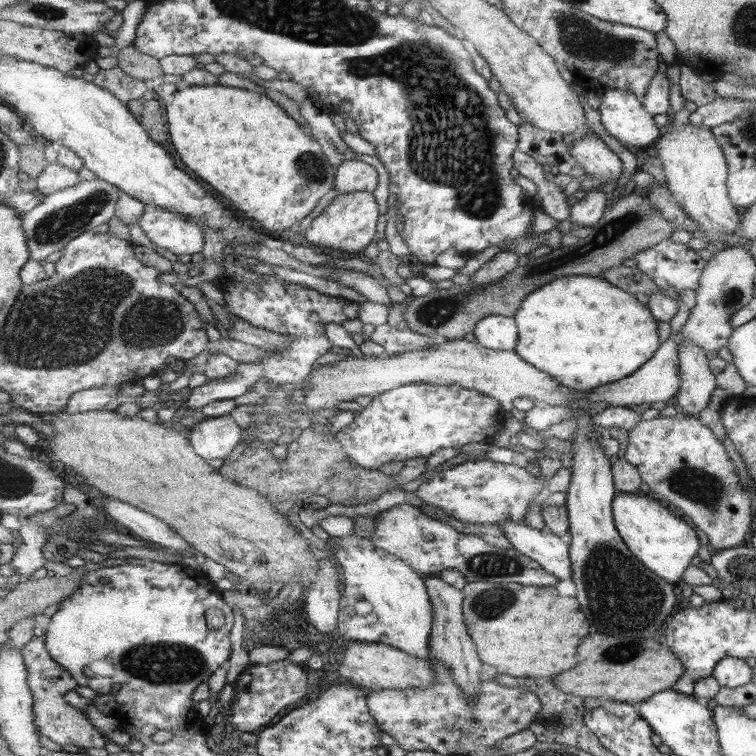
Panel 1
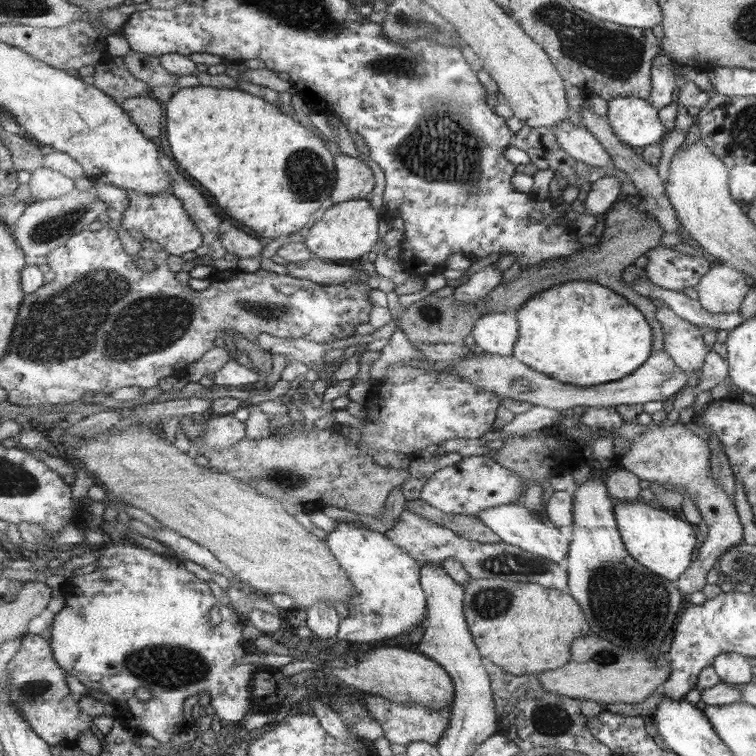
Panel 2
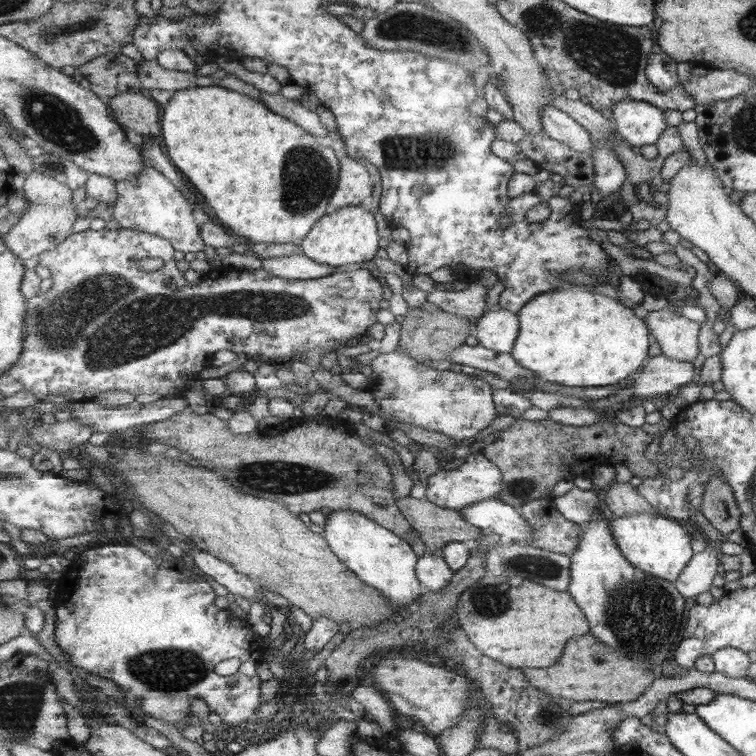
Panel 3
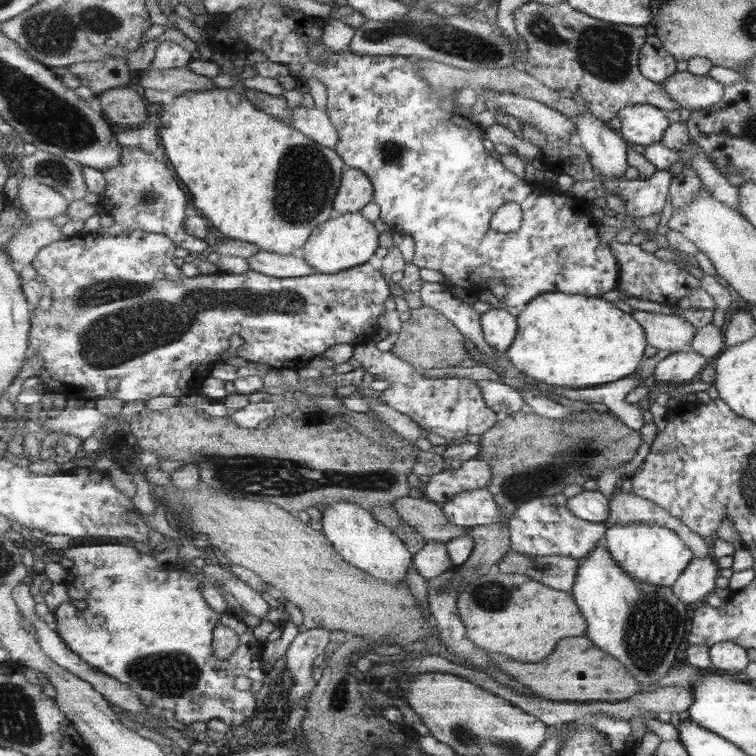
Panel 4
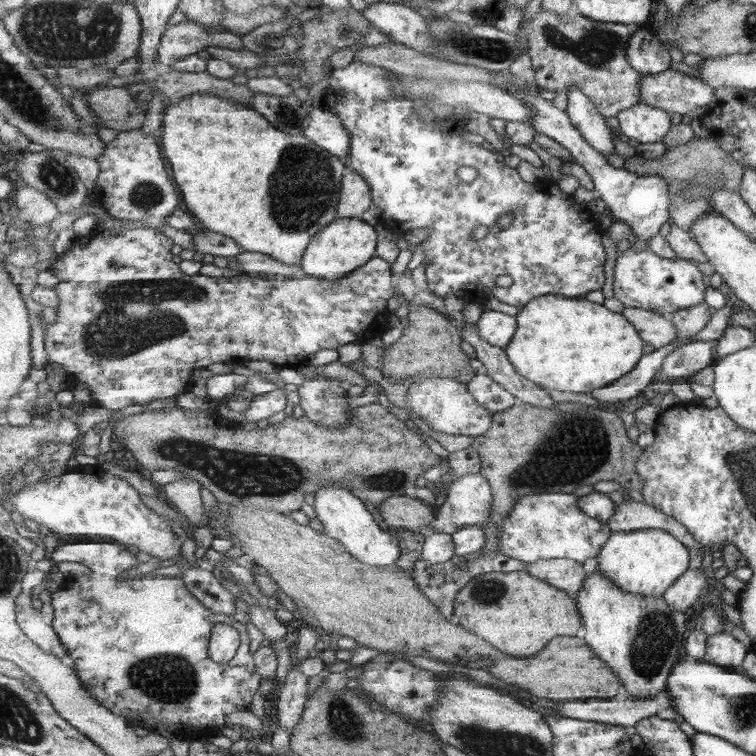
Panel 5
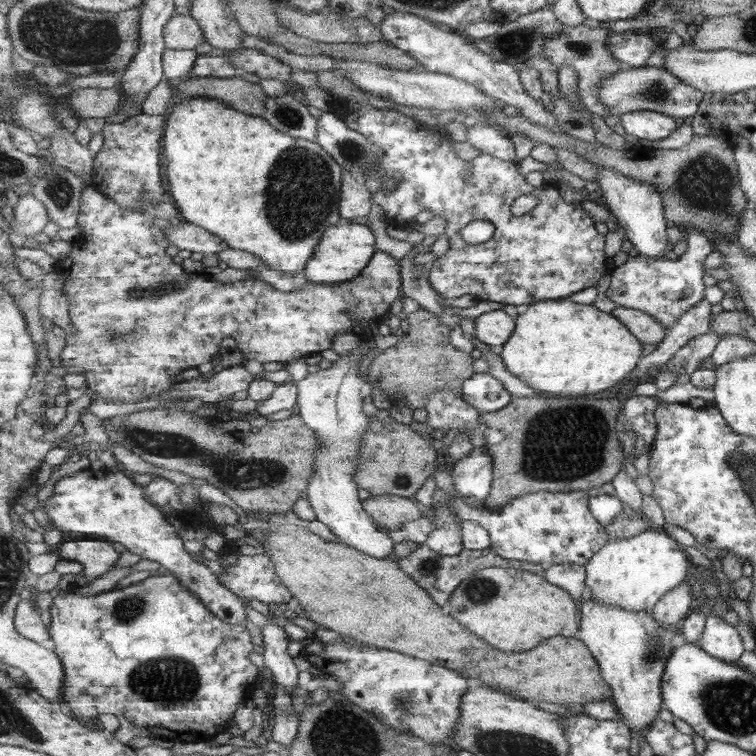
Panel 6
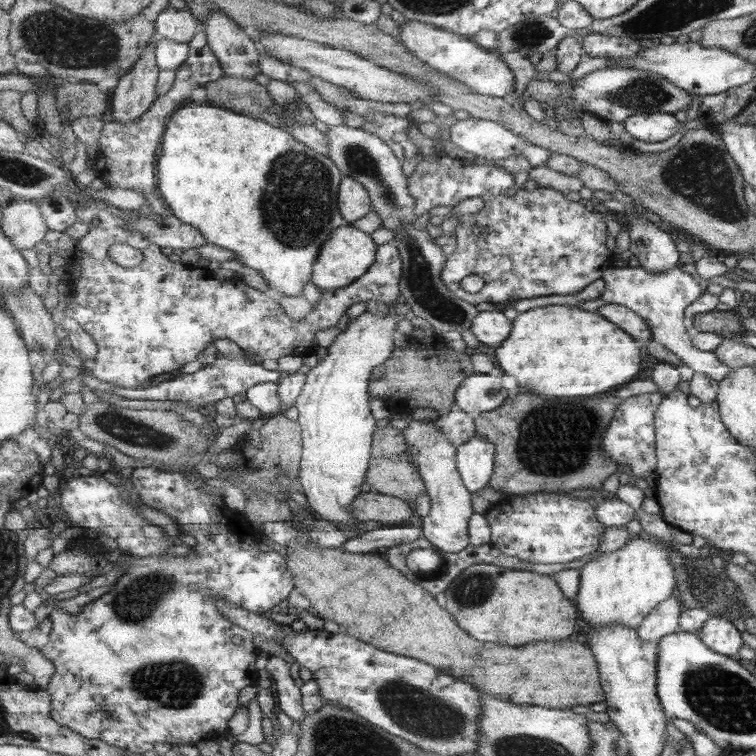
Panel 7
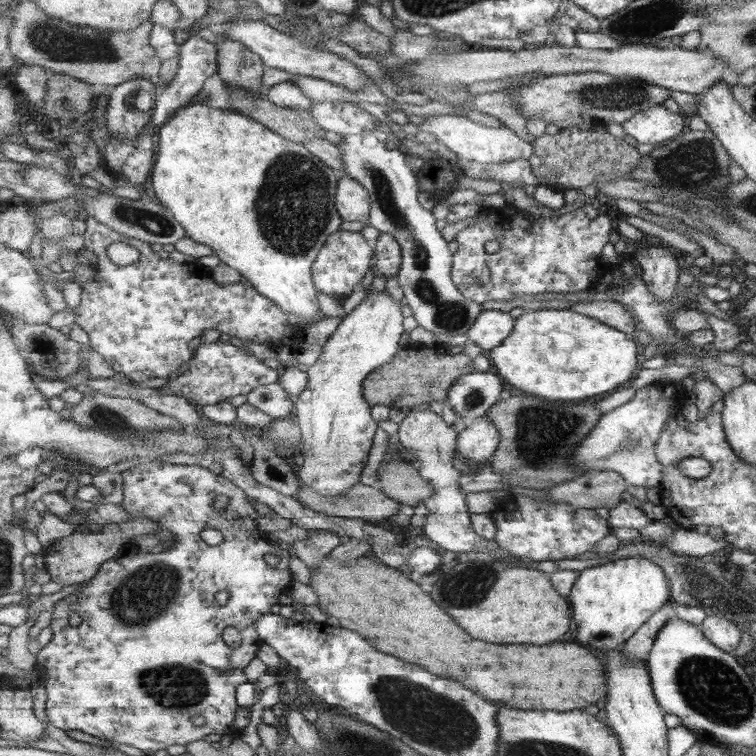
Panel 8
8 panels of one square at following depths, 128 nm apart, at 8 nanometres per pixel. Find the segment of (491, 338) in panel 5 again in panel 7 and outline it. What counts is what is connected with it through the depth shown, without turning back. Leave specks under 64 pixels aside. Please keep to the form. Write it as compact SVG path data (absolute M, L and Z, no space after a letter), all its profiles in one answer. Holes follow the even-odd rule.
M493 310L481 311L470 330L480 342L496 349L509 338L512 328L513 321L503 314L503 310Z

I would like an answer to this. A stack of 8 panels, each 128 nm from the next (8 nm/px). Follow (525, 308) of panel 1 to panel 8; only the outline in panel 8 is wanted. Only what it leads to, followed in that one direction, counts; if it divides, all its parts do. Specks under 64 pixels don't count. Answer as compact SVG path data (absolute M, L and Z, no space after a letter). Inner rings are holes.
M542 309L523 312L516 318L513 334L497 348L490 350L490 357L508 387L521 388L523 394L543 396L549 400L585 400L597 394L611 392L635 376L642 350L635 338L626 332L603 324L595 317L583 315L573 309Z

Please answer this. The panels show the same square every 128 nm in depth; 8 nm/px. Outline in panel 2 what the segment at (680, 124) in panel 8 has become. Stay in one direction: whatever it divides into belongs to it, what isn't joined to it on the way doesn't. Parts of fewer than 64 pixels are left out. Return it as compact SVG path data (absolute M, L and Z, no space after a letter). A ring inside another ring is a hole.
M619 96L608 103L608 117L615 134L637 149L659 144L667 133L659 109L641 97Z

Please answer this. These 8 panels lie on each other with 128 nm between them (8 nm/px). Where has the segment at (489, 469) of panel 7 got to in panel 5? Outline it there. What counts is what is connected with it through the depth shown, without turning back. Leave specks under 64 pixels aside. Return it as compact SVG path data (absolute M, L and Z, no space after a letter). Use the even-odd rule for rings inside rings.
M483 472L469 474L457 478L443 500L437 504L437 514L435 520L431 520L433 532L446 532L453 534L461 530L466 525L483 525L493 512L494 492L487 477Z

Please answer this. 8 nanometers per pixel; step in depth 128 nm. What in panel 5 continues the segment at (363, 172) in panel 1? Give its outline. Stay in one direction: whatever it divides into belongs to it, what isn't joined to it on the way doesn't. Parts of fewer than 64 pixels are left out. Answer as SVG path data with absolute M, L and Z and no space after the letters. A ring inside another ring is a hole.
M353 170L347 171L342 180L338 204L338 218L360 218L374 205L371 185L365 177Z

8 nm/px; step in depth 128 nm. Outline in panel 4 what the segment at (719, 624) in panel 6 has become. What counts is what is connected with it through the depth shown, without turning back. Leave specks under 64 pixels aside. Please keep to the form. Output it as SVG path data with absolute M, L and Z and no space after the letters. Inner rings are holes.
M723 642L710 648L713 669L719 672L742 676L751 660L747 650L742 645L733 642Z

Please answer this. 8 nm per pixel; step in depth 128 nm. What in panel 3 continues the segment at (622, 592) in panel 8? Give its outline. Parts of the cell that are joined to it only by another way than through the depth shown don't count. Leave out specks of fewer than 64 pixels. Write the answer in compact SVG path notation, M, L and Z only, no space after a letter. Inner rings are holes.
M629 514L619 518L611 518L611 531L615 541L627 560L635 567L655 575L656 577L675 582L682 574L696 553L693 548L693 536L690 527L681 526L671 517L646 514Z

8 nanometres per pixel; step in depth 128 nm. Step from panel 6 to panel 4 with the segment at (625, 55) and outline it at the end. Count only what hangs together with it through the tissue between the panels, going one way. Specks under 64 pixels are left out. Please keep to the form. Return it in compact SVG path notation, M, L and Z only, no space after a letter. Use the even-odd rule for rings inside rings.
M651 35L647 38L641 58L639 58L639 69L646 77L658 83L669 80L677 72L677 59L665 48L663 41L657 35Z

